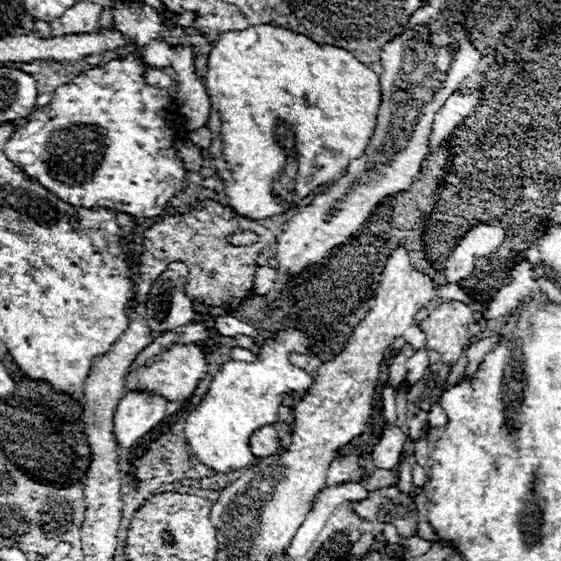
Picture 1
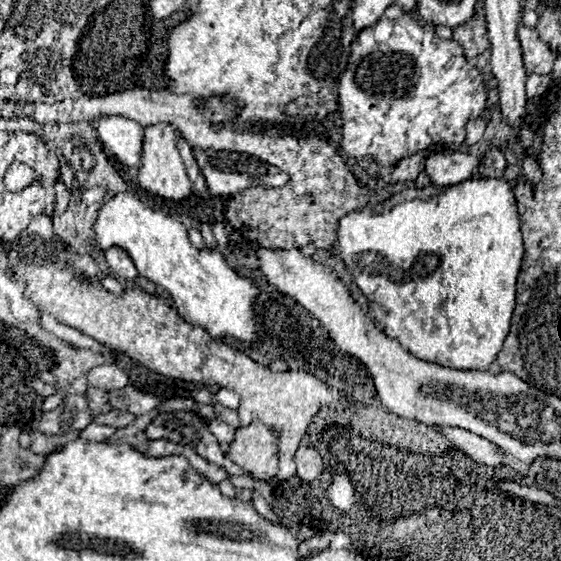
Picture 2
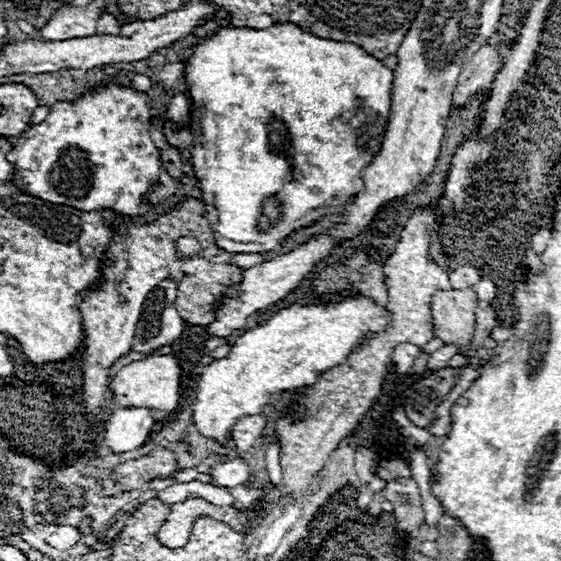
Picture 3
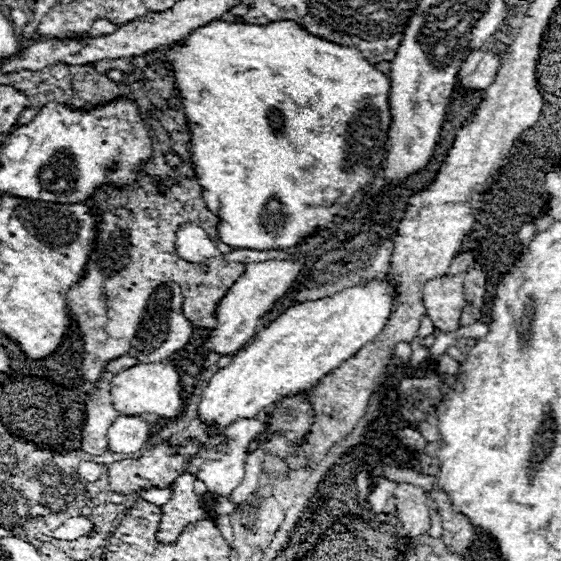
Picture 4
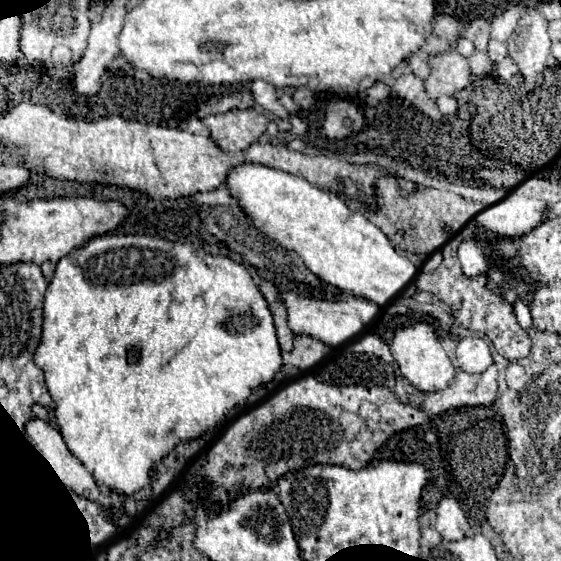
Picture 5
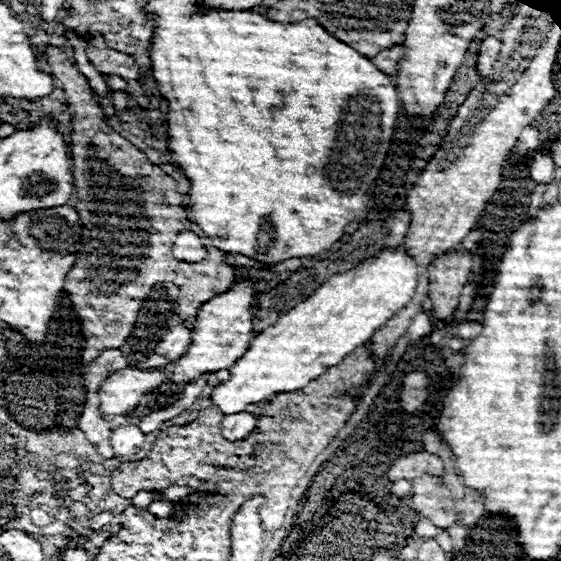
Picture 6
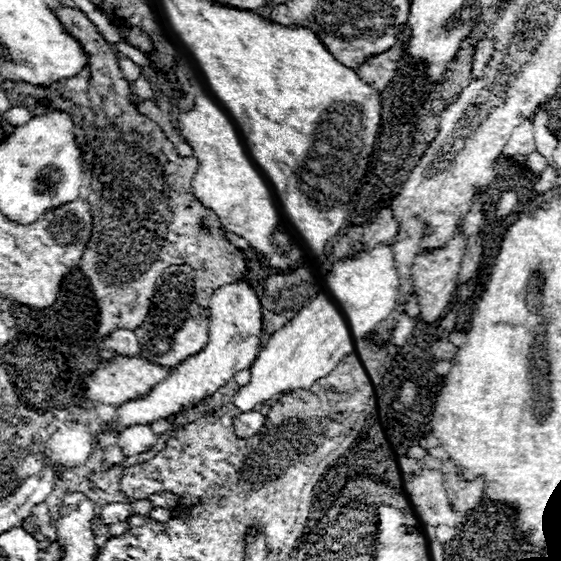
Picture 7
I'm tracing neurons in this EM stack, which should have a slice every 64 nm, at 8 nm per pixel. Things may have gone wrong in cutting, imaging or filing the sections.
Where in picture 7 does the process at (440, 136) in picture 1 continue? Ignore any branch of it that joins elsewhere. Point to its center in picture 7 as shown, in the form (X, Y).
(484, 49)

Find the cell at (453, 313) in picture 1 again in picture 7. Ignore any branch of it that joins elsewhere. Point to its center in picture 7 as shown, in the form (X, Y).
(436, 272)

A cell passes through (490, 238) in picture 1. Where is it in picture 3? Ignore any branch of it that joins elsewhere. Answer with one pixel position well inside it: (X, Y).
(466, 277)

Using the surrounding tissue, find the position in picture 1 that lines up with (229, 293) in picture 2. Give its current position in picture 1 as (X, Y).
(295, 336)

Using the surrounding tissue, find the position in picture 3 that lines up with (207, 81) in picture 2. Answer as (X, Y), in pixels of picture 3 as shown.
(77, 331)

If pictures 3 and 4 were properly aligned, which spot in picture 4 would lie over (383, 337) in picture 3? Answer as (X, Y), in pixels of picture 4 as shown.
(377, 337)

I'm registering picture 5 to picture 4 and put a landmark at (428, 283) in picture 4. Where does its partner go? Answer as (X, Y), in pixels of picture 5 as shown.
(234, 148)

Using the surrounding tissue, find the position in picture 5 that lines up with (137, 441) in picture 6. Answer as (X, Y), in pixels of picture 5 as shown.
(473, 345)

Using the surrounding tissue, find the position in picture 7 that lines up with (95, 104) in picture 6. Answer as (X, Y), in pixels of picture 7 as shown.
(117, 81)

